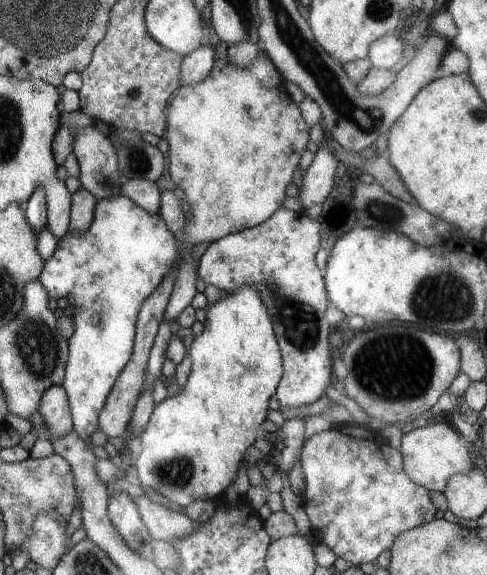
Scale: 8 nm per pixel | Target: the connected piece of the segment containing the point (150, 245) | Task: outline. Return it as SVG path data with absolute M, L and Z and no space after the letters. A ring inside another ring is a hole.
M119 194L117 197L98 200L93 214L93 221L91 222L89 229L86 229L84 232L67 232L60 240L58 240L58 244L53 255L50 255L49 259L44 261L38 279L43 284L43 287L45 287L49 301L54 304L59 298L66 297L68 305L72 305L74 307L74 314L72 314L74 332L71 335L71 338L68 339L68 360L62 386L65 388L69 398L74 421L74 430L84 440L88 441L90 435L99 429L98 417L105 405L105 400L107 399L113 384L117 381L117 376L121 373L125 364L129 363L129 358L132 356L138 313L143 302L159 287L159 285L161 285L162 279L170 272L172 265L174 264L174 259L177 257L177 237L167 227L167 224L160 216L160 212L145 211L145 209L139 207L139 205L137 205L137 203L135 203L132 199L129 199L129 197Z

